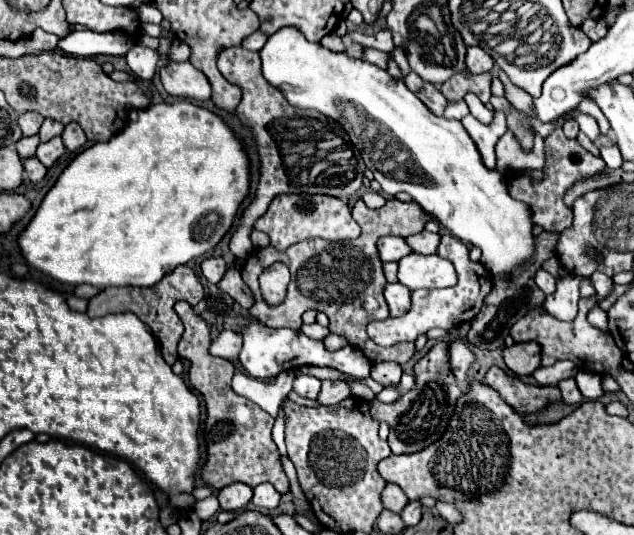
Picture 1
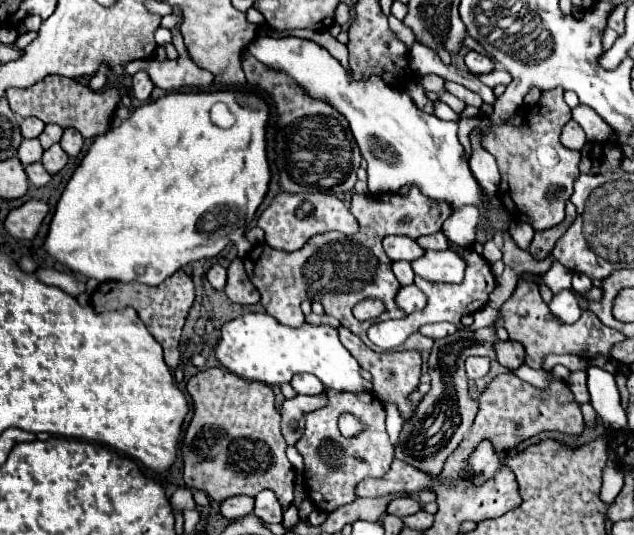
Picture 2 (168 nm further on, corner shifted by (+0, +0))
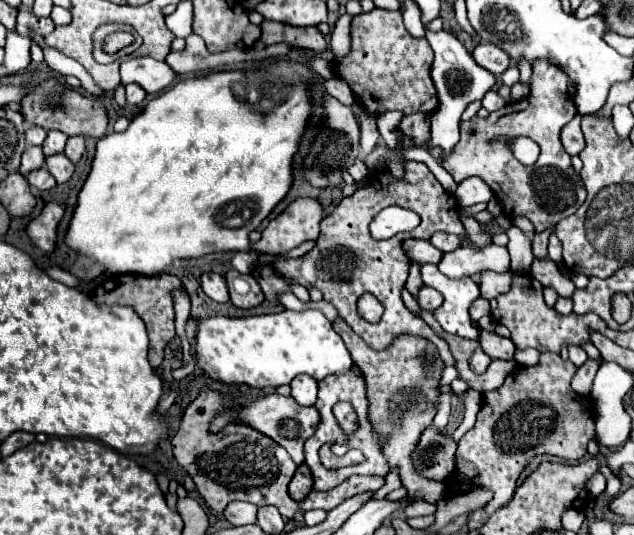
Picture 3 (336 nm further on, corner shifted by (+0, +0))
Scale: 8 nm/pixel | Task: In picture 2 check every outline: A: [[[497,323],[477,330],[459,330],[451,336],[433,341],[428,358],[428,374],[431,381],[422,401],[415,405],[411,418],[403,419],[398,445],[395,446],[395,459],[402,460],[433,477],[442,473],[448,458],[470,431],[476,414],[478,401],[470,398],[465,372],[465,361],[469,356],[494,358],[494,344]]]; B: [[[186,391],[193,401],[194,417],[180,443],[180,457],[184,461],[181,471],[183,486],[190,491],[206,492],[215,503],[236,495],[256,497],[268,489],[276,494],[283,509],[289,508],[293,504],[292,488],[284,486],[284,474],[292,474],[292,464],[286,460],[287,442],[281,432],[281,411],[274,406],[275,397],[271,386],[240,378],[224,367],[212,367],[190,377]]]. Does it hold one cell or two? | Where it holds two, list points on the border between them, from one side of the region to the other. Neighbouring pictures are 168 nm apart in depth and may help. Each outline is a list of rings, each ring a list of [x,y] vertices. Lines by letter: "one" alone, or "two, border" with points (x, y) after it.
A: one
B: one

